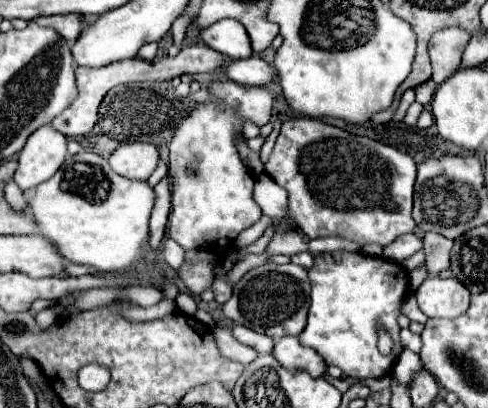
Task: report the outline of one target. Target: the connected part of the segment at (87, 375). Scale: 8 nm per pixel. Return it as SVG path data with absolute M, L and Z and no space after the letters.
M88 363L78 371L78 381L80 387L90 392L104 390L110 381L110 369L98 365L98 363Z

